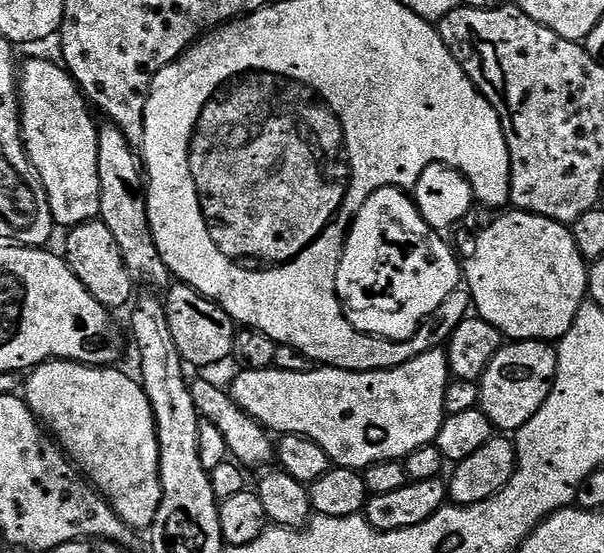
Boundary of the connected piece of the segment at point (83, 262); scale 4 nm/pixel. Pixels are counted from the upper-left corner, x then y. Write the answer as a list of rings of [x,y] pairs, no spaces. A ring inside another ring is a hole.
[[[94,220],[74,226],[66,234],[69,235],[65,238],[63,257],[75,272],[75,276],[79,276],[83,288],[87,288],[87,292],[91,292],[91,296],[95,296],[95,300],[99,300],[99,304],[103,304],[110,312],[117,312],[120,306],[128,307],[135,298],[135,293],[133,294],[135,283],[123,264],[119,244],[115,244],[111,228],[107,228],[107,224],[103,224],[100,220]]]

